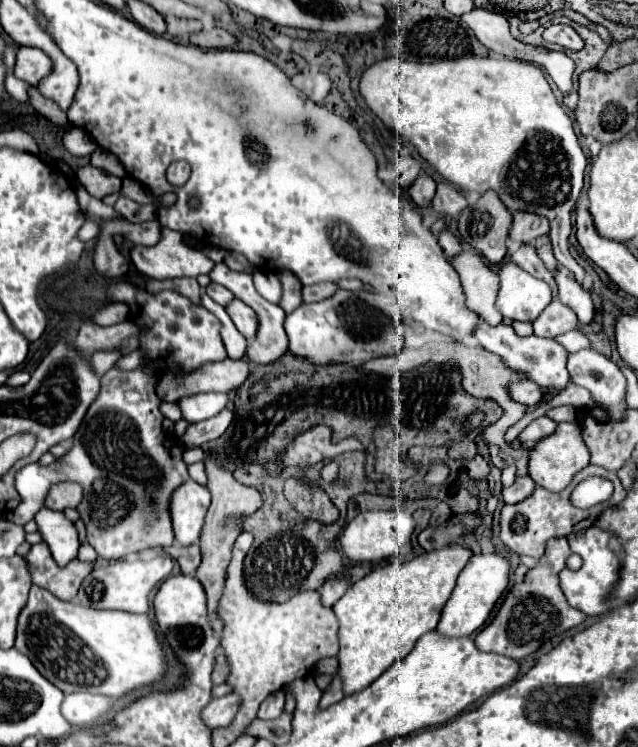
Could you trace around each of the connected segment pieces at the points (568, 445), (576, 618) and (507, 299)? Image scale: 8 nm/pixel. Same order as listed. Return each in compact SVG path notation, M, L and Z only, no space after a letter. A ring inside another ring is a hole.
M558 424L556 432L548 436L546 440L540 440L528 460L528 474L536 482L536 486L546 488L550 492L562 492L574 478L576 472L580 472L590 462L590 450L582 440L580 426L578 424Z
M554 538L548 542L546 552L540 558L538 566L528 570L524 582L516 584L508 592L496 618L484 630L480 630L478 636L474 638L474 644L478 650L502 654L512 660L524 660L526 656L534 654L544 642L548 642L556 634L576 628L586 620L586 616L580 610L572 608L566 602L558 586L558 574L566 568L568 556L570 556L570 546L566 538Z
M508 260L500 266L500 292L496 308L508 320L534 322L538 314L550 304L552 292L544 280L530 276L526 270Z

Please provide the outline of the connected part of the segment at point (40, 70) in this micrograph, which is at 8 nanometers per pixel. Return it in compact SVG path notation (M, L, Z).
M22 46L18 50L14 74L20 80L26 80L28 84L38 86L38 82L42 78L46 78L50 72L52 72L52 60L40 48L26 48L26 46Z

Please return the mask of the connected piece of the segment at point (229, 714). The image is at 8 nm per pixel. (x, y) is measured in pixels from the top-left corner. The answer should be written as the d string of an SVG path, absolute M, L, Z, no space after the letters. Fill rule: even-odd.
M228 694L222 698L214 698L210 702L210 708L206 708L206 712L202 716L204 716L206 724L210 724L210 728L222 728L222 726L232 724L238 708L240 708L240 696Z

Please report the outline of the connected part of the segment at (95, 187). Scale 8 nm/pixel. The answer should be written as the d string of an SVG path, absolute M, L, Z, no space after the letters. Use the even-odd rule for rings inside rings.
M84 166L84 168L78 168L78 180L84 184L84 188L88 190L90 196L94 198L104 198L104 196L110 196L110 194L116 194L120 192L122 188L122 180L100 170L100 168L94 168L94 166Z

